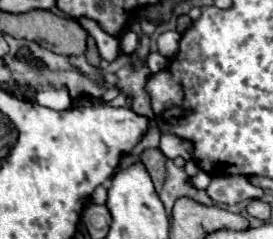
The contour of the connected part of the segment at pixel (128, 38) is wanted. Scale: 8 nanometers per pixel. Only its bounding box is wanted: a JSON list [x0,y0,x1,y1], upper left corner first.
[120,29,139,54]

